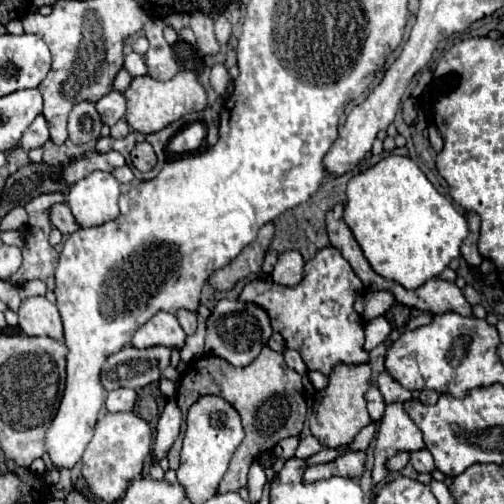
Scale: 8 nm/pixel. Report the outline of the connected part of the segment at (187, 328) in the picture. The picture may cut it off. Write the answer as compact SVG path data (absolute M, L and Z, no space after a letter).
M180 310L176 316L178 316L178 322L184 328L184 332L188 336L192 336L196 332L196 314L194 312L188 312L188 310Z

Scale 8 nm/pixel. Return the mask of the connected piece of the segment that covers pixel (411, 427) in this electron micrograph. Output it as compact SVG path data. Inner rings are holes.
M392 402L386 406L384 418L378 426L376 450L374 450L374 470L372 470L372 500L376 498L376 486L386 478L384 462L396 452L422 450L422 432L408 416L404 402Z

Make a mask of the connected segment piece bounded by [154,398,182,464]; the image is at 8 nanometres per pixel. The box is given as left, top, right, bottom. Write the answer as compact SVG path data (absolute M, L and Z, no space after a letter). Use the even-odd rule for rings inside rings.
M168 400L158 428L156 428L156 444L154 444L154 464L158 464L162 458L166 458L170 446L174 444L174 440L180 434L180 426L182 426L182 410L178 408L176 400Z

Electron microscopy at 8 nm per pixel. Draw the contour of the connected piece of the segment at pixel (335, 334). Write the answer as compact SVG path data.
M334 246L322 248L304 266L304 276L294 286L282 286L272 280L254 280L244 286L240 300L252 302L268 312L274 332L284 336L288 348L300 352L308 370L332 372L336 362L362 364L370 360L364 350L364 320L354 310L362 280L354 274L342 252Z

